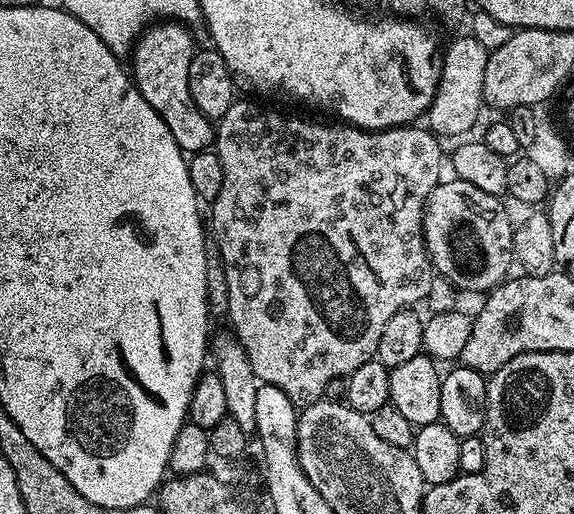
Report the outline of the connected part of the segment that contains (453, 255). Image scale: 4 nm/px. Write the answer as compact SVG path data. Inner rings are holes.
M454 177L448 179L448 183L447 180L440 181L429 193L423 210L423 236L432 268L460 292L490 292L508 278L507 270L513 266L512 247L515 227L513 222L511 223L511 215L503 208L504 200L500 196L485 193L474 185L469 185L469 181L461 181Z

